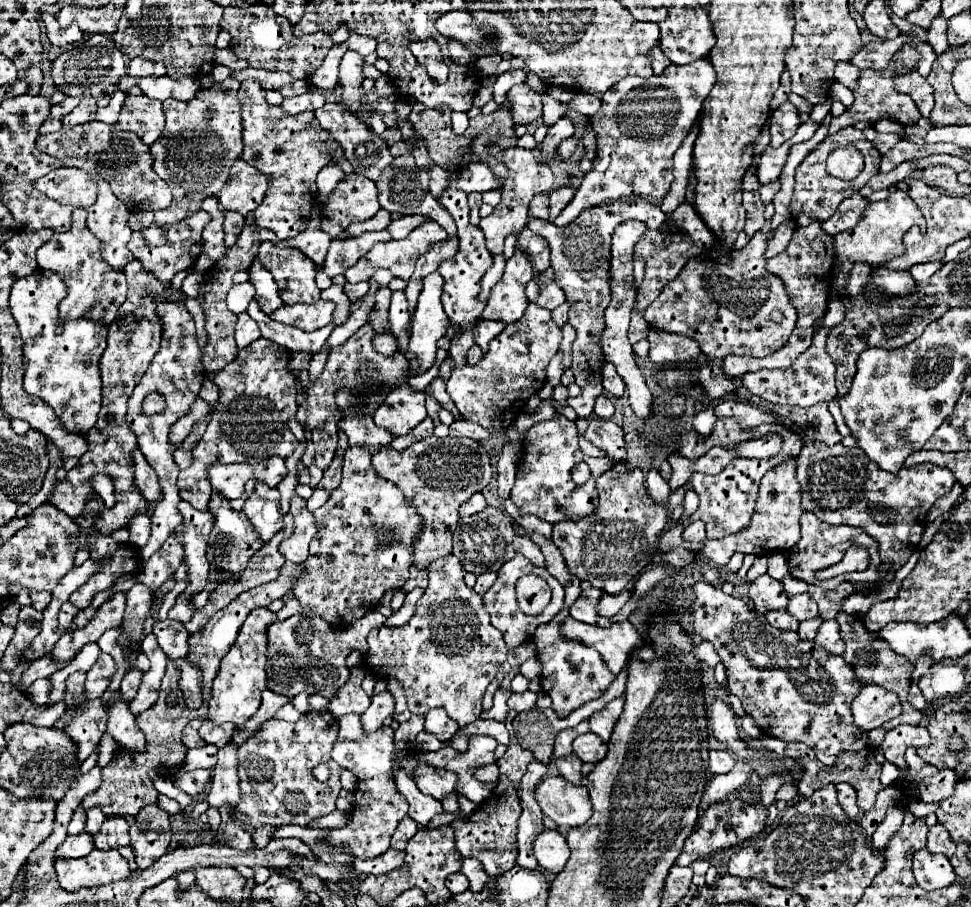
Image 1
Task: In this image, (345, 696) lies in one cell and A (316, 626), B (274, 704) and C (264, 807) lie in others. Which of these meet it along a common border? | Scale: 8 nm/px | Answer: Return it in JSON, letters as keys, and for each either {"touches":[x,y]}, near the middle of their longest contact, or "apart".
{"A":{"touches":[343,685]},"B":"apart","C":{"touches":[332,713]}}

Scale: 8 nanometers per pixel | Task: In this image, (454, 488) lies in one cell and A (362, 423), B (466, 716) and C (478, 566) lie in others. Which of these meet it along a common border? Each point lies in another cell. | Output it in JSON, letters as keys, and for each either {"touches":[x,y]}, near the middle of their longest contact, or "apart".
{"A":{"touches":[380,446]},"B":{"touches":[437,559]},"C":{"touches":[452,535]}}

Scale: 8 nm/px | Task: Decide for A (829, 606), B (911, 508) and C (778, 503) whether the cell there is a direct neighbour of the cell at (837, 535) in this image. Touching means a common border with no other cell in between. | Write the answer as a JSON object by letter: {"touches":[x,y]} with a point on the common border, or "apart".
{"A":{"touches":[832,588]},"B":{"touches":[862,531]},"C":{"touches":[799,532]}}

